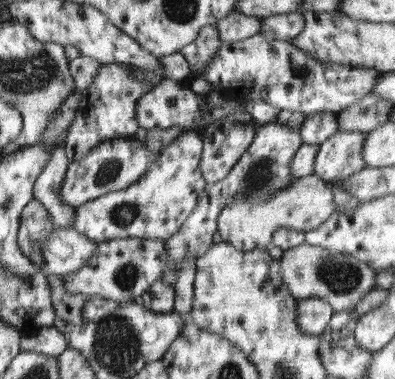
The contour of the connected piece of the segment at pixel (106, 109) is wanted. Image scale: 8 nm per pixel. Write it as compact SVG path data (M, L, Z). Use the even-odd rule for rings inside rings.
M107 63L99 69L93 82L81 91L79 108L65 137L66 157L69 163L80 161L99 143L134 135L139 127L137 102L153 88L152 82L136 81L128 64Z

